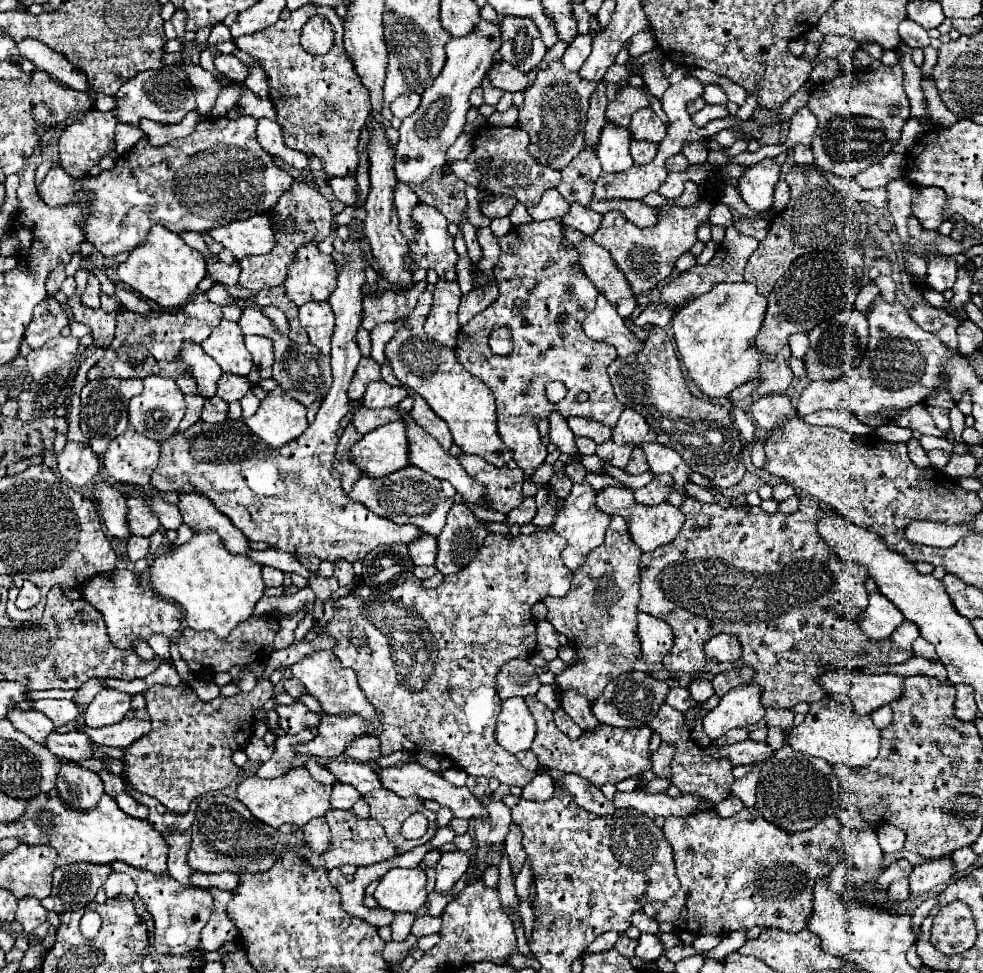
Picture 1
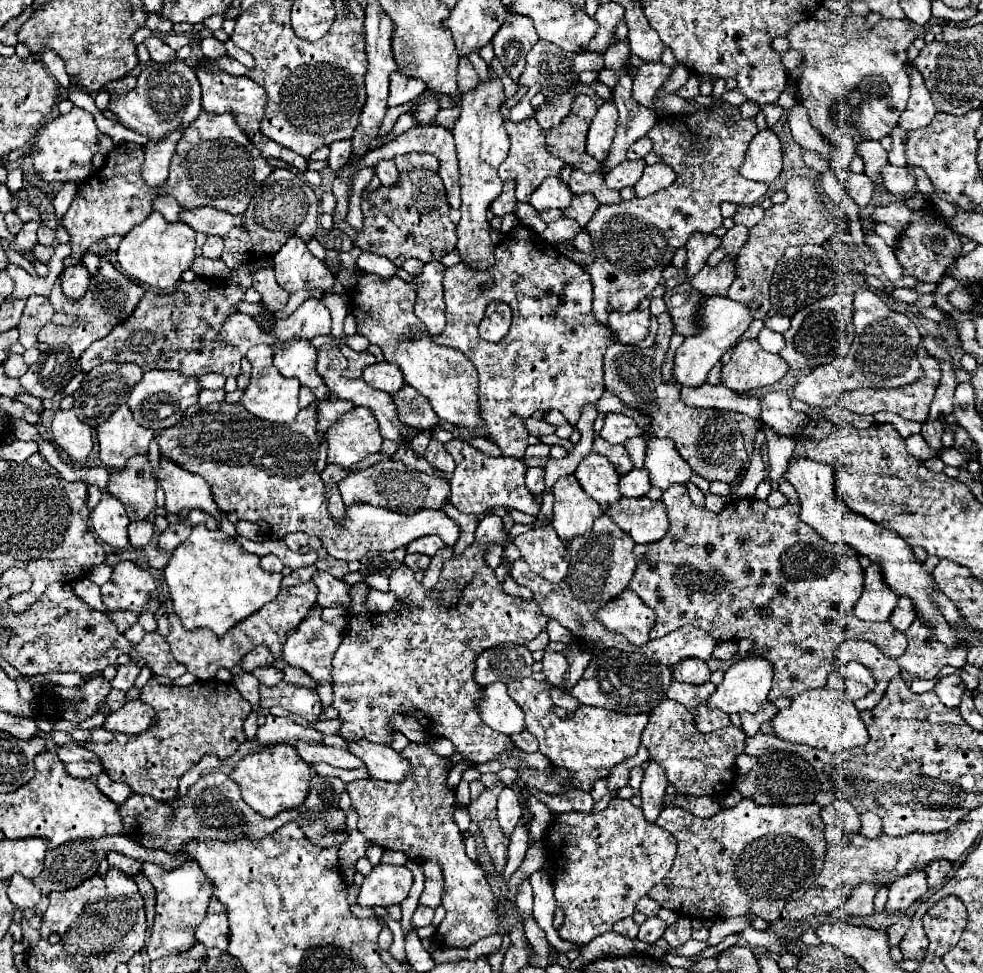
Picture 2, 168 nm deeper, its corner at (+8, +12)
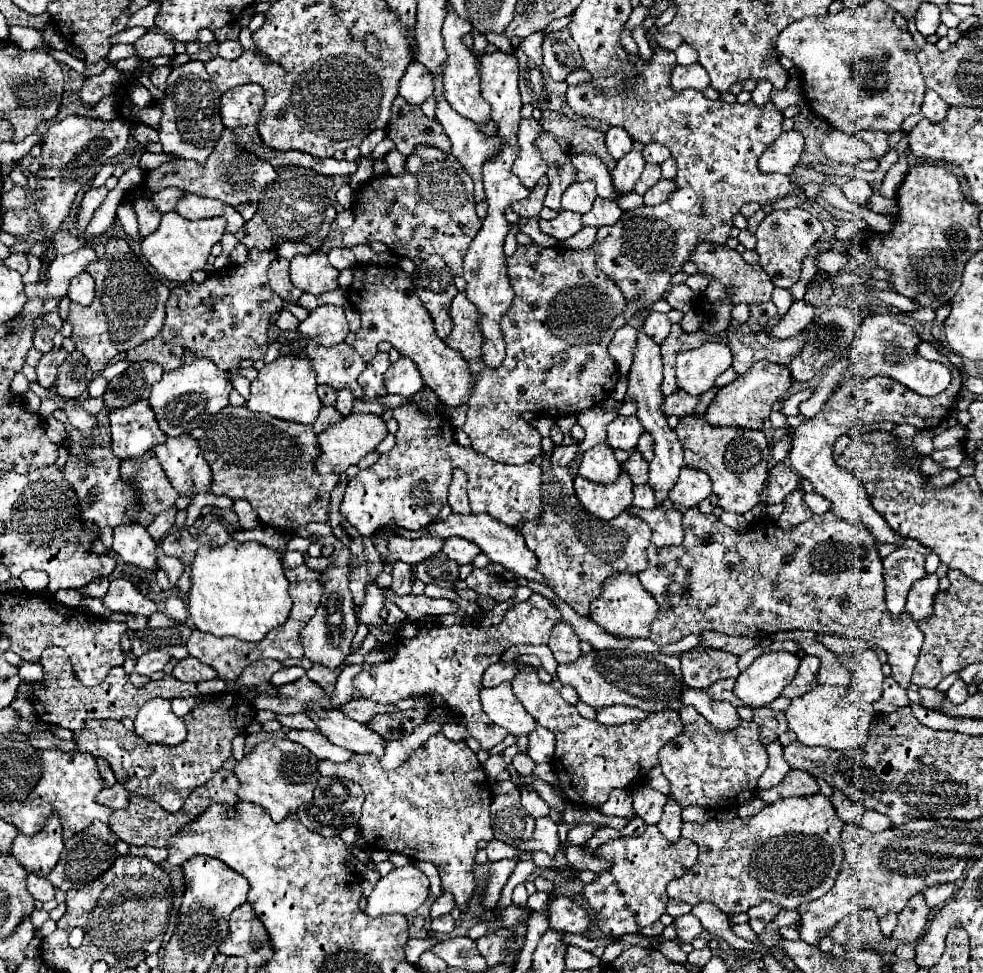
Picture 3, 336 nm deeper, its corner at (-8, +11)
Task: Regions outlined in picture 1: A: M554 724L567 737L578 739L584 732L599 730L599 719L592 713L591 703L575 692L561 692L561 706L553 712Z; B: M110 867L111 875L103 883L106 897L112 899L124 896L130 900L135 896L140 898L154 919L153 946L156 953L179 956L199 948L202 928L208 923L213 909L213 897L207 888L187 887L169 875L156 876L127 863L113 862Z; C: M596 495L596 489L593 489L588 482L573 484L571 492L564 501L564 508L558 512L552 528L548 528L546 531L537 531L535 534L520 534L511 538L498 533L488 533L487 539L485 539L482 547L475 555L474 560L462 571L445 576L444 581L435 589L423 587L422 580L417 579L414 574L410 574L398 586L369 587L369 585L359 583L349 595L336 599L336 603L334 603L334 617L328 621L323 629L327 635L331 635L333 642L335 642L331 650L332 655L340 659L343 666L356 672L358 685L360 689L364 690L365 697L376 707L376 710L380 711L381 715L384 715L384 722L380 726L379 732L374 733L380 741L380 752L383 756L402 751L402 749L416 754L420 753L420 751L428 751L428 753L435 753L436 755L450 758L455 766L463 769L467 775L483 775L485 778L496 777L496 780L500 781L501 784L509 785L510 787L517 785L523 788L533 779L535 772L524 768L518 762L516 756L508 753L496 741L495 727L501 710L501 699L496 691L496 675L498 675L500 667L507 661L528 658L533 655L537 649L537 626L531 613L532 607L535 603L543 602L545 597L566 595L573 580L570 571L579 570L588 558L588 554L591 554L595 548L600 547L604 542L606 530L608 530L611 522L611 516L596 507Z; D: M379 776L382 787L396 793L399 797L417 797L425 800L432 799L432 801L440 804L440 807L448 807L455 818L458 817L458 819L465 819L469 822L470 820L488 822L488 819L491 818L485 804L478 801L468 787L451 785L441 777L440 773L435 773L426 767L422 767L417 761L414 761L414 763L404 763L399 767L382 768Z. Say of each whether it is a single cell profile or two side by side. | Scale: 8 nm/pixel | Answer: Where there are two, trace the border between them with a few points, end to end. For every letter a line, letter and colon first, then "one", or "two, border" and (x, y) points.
A: two, border (561, 705), (561, 708), (583, 731)
B: two, border (111, 872), (124, 872), (135, 885), (135, 893), (137, 895)
C: two, border (550, 528), (559, 534), (565, 542), (560, 558), (569, 571)
D: one

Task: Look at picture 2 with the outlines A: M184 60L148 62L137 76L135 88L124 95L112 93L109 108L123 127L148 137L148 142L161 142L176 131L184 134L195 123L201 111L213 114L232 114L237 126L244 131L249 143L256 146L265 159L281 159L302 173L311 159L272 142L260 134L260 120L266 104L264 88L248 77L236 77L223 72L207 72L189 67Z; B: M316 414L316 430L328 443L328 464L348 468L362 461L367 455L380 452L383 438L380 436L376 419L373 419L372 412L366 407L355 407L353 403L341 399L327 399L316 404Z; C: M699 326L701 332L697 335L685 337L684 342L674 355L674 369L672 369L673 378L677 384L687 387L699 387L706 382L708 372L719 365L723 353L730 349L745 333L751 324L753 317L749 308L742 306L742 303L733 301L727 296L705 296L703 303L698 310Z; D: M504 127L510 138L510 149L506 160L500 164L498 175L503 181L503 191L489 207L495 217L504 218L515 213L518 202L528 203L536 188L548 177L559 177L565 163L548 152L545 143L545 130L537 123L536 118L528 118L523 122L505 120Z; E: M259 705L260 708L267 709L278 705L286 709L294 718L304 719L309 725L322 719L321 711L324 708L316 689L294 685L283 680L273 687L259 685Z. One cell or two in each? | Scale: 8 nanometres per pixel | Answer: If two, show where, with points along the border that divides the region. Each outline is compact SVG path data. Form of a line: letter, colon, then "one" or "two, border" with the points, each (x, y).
A: two, border (197, 69), (196, 76), (200, 86), (202, 110)
B: two, border (354, 405), (338, 418), (322, 435)
C: one
D: two, border (503, 182), (508, 178), (515, 182), (514, 196), (519, 201)
E: one

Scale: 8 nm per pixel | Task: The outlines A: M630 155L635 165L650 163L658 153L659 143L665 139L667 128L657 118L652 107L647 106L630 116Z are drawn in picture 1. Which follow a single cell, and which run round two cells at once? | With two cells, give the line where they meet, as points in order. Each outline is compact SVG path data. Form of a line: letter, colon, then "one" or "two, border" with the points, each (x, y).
A: two, border (631, 138), (650, 140), (658, 144)

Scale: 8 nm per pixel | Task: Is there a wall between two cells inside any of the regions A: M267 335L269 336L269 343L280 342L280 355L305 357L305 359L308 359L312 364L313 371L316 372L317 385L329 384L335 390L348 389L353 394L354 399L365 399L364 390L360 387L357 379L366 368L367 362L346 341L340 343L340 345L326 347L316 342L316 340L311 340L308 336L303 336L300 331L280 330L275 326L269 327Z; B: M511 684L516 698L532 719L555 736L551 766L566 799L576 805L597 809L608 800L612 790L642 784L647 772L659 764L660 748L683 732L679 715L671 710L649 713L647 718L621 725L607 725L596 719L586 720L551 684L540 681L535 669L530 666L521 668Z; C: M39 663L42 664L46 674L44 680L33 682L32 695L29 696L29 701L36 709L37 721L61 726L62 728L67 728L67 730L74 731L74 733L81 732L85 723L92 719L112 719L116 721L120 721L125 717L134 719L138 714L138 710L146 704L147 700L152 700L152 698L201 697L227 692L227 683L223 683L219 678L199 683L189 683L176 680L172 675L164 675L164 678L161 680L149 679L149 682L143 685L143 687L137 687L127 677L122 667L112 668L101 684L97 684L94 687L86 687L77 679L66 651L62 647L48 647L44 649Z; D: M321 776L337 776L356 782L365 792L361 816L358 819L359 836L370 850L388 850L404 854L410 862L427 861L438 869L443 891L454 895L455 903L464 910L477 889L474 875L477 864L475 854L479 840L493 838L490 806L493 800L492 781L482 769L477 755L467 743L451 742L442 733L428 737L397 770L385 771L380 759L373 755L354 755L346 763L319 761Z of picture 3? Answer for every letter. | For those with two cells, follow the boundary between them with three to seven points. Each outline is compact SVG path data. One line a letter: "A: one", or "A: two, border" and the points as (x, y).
A: one
B: one
C: one
D: one

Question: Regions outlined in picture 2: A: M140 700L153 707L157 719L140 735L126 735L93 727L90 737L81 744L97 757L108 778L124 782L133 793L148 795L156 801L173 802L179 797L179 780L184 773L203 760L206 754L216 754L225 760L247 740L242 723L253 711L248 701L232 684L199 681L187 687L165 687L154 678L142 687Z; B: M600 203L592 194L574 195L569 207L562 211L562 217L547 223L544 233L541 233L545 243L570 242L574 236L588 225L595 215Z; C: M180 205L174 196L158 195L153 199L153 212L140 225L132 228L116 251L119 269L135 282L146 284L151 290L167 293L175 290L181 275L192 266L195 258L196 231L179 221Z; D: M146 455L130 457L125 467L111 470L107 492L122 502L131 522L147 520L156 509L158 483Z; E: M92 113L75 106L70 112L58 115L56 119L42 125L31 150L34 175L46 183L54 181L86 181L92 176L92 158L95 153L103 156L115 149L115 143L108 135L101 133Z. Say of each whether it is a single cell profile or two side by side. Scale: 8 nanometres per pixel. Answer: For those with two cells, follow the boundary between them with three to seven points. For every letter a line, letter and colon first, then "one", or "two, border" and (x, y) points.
A: one
B: two, border (562, 216), (572, 218), (582, 228)
C: two, border (153, 211), (158, 211), (168, 221), (178, 221)
D: one
E: one

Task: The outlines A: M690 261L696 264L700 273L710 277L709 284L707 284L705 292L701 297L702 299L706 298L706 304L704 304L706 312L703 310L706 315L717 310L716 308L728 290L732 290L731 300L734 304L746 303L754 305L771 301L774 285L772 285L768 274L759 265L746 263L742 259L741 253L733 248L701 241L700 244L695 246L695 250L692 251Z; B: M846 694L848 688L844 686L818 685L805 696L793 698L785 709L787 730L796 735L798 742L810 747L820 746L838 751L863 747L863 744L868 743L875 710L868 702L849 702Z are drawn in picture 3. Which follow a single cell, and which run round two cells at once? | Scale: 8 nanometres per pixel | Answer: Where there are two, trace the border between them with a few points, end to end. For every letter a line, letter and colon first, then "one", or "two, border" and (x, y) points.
A: one
B: one

